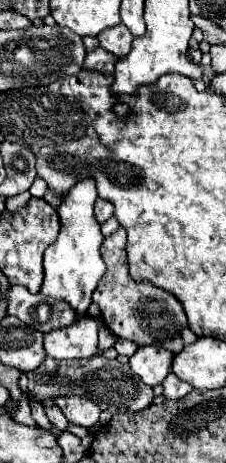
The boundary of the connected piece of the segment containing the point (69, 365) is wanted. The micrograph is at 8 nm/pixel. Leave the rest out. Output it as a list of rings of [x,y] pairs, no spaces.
[[[101,355],[71,361],[55,361],[51,357],[45,357],[43,365],[29,371],[27,377],[29,377],[29,393],[39,401],[61,395],[77,395],[99,403],[101,409],[109,409],[111,413],[141,411],[149,407],[153,401],[153,389],[149,385],[143,385],[127,363],[123,365],[117,359],[105,359]]]

